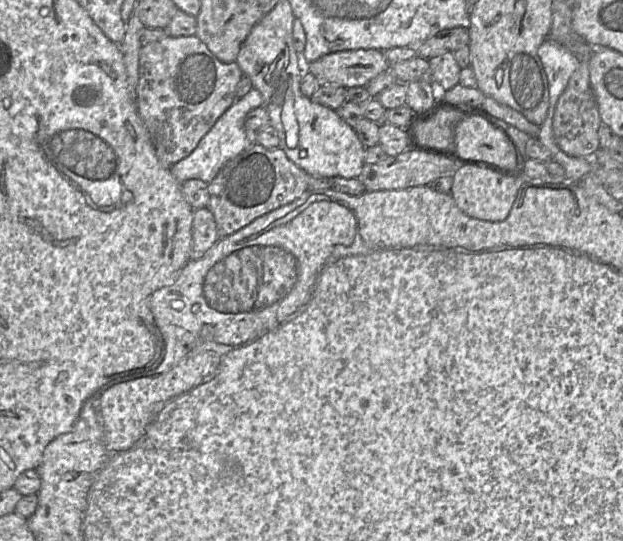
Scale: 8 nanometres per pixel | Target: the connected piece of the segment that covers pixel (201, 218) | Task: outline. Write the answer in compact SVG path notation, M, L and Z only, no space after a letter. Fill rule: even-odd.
M207 207L194 209L190 260L201 258L219 239L212 212Z

